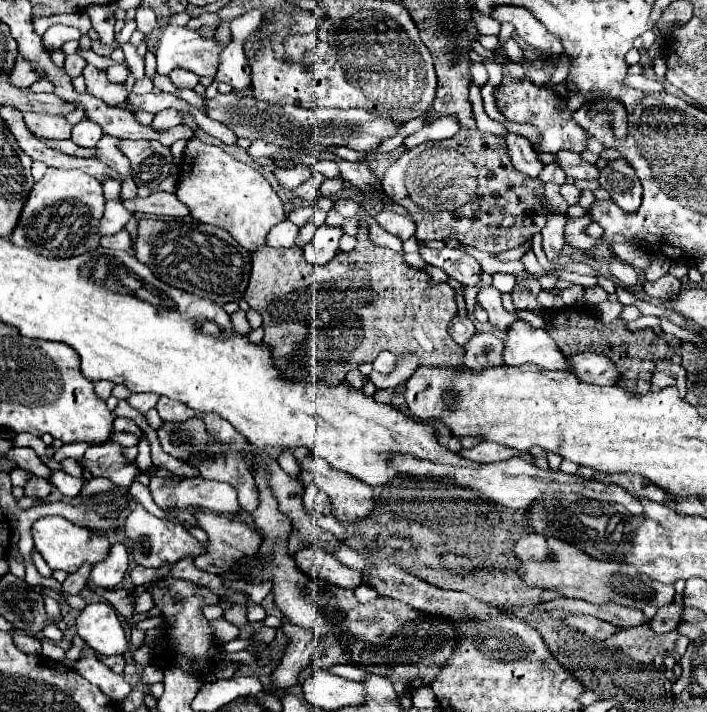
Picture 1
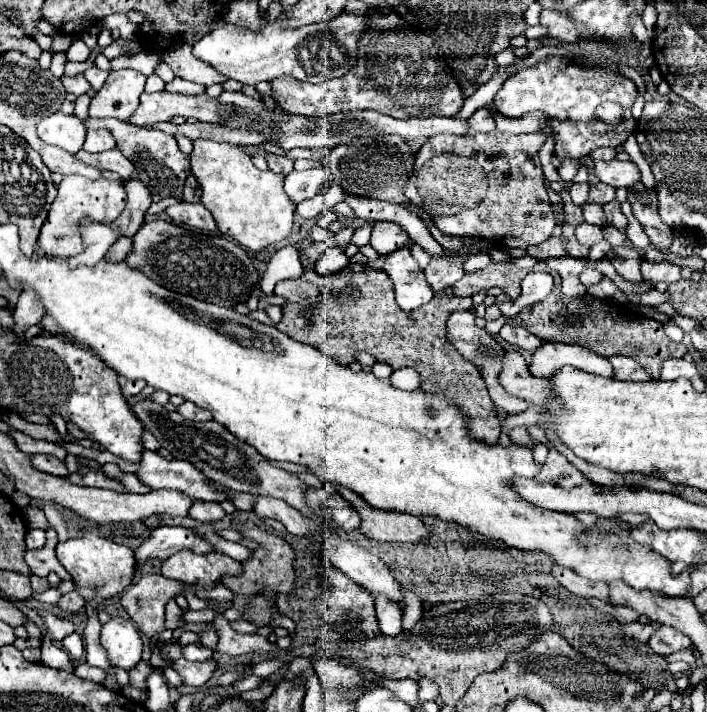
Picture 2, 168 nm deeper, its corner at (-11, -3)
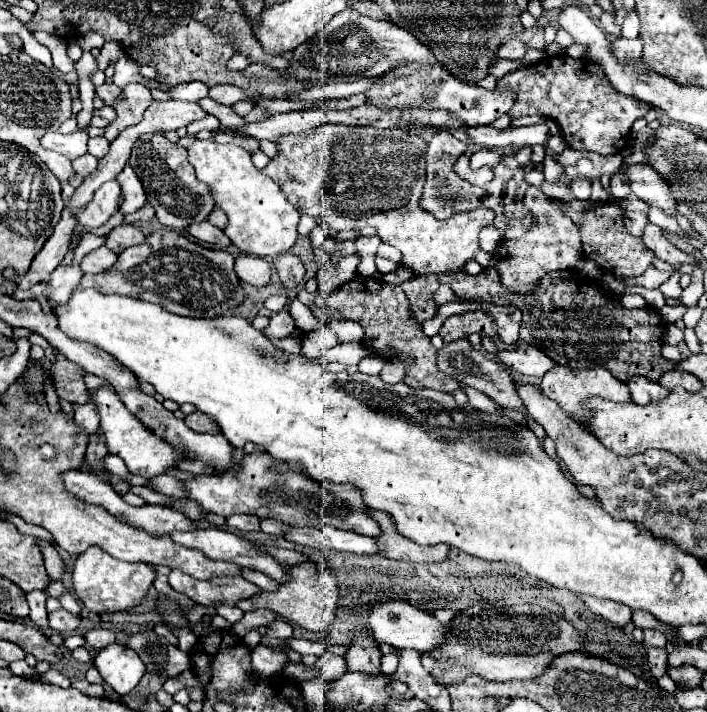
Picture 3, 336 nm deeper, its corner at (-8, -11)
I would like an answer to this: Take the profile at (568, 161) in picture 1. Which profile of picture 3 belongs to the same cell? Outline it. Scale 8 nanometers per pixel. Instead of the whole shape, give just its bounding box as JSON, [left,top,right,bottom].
[620,164,676,210]

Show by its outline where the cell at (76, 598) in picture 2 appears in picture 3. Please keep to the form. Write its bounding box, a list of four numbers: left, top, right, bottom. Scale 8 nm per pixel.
[48,608,80,634]

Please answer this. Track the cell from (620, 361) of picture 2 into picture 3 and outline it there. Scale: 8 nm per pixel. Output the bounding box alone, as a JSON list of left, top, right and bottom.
[626,376,670,404]

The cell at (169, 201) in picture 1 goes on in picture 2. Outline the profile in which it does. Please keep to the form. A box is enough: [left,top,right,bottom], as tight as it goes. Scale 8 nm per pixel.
[165,202,217,230]

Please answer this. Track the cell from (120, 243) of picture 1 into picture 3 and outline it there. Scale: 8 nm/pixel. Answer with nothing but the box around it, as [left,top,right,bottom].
[80,246,116,274]

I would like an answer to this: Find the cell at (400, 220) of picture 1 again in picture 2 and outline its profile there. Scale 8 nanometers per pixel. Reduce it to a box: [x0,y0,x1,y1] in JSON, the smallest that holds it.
[371,222,411,254]

